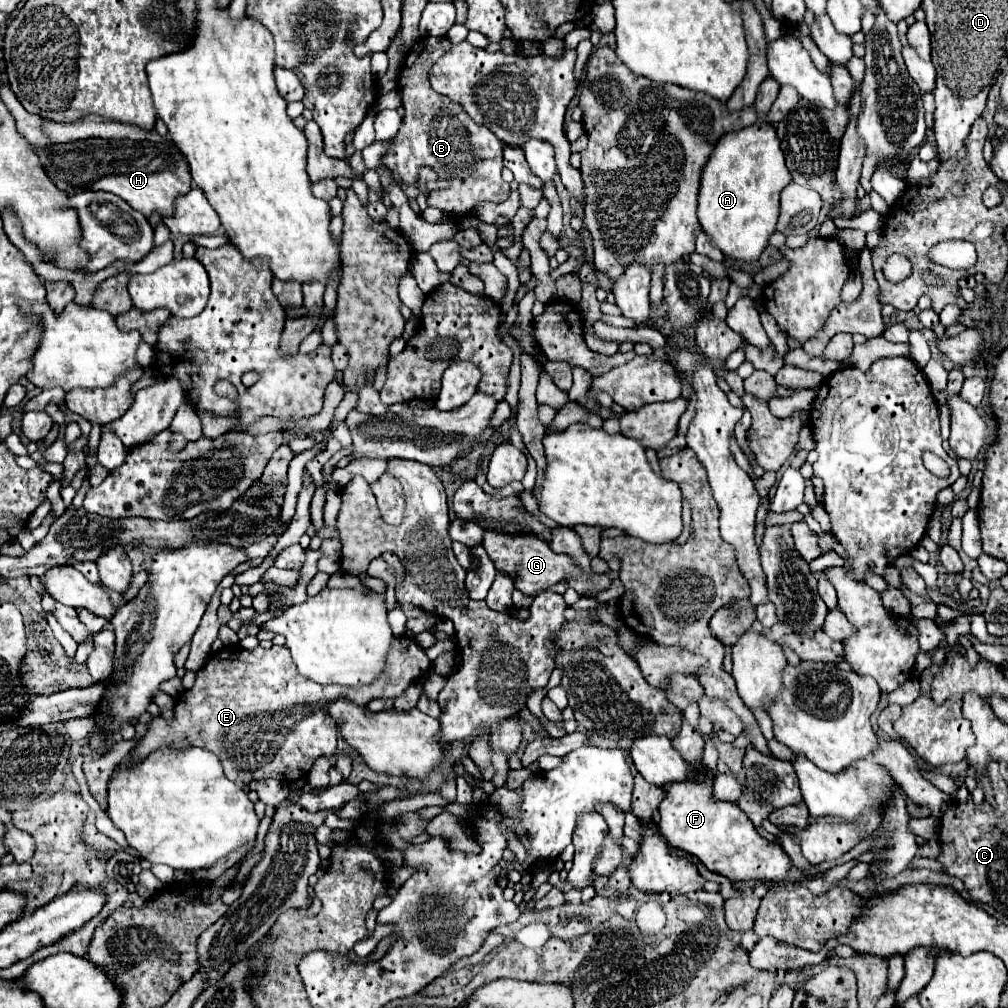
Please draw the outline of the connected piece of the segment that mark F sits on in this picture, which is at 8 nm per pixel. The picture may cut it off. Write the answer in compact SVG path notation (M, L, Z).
M700 771L694 773L686 785L670 785L670 789L664 789L666 799L660 805L658 823L662 837L672 847L696 857L708 871L728 877L730 881L782 881L792 867L786 851L762 839L736 803L714 801L710 797L710 785L712 781L706 781L706 771Z

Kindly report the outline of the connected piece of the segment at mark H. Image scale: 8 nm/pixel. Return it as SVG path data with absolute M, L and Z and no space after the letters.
M82 139L72 143L56 143L50 149L38 149L34 151L40 155L40 161L44 169L48 171L48 177L54 181L54 185L70 195L76 195L86 189L96 191L108 191L114 193L126 203L130 203L134 209L138 209L142 215L150 217L152 213L160 213L162 217L170 217L174 213L174 203L180 195L186 195L192 189L192 177L186 157L180 153L180 149L170 141L132 141L132 139Z

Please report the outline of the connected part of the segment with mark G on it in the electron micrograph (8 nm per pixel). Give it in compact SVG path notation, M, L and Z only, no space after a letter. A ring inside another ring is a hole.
M486 529L484 531L484 545L490 553L490 559L498 565L498 571L506 571L514 577L516 573L516 589L520 589L524 595L538 595L546 591L548 587L568 581L568 579L578 579L584 575L582 567L574 563L574 557L570 555L558 555L554 553L546 541L542 541L534 533L500 533L496 529Z

